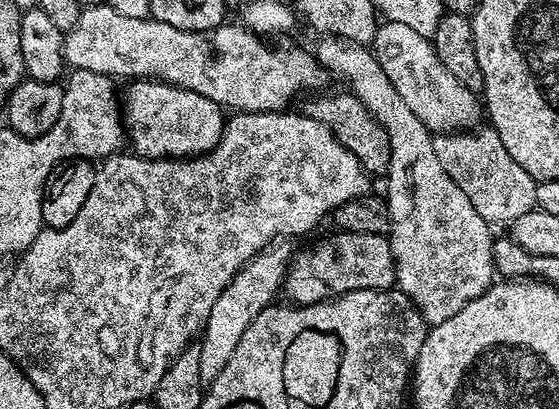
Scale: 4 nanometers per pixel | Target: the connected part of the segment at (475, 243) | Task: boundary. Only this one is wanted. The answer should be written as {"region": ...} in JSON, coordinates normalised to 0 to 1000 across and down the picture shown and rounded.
{"region":[[[599,93],[574,95],[574,108],[562,117],[562,134],[596,188],[623,196],[621,213],[662,269],[662,279],[687,313],[698,347],[698,396],[691,438],[694,438],[694,521],[698,543],[691,570],[705,641],[708,643],[707,702],[725,714],[733,738],[755,768],[755,778],[769,797],[778,797],[812,778],[819,758],[826,758],[848,729],[871,714],[889,672],[887,643],[880,628],[882,562],[866,538],[844,494],[834,484],[814,450],[810,435],[798,425],[776,372],[775,325],[751,296],[748,279],[726,259],[726,249],[705,220],[698,191],[691,191],[691,171],[676,161],[673,137],[649,108],[626,108],[619,98]]]}

